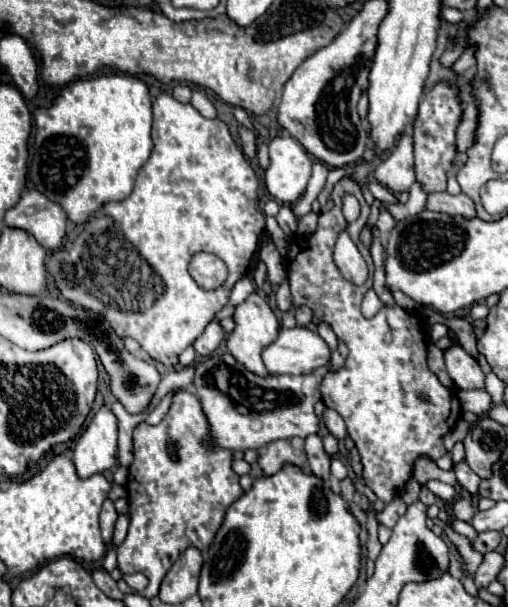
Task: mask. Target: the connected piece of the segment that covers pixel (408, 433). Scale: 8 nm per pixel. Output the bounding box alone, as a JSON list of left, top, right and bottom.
[287,177,461,503]

